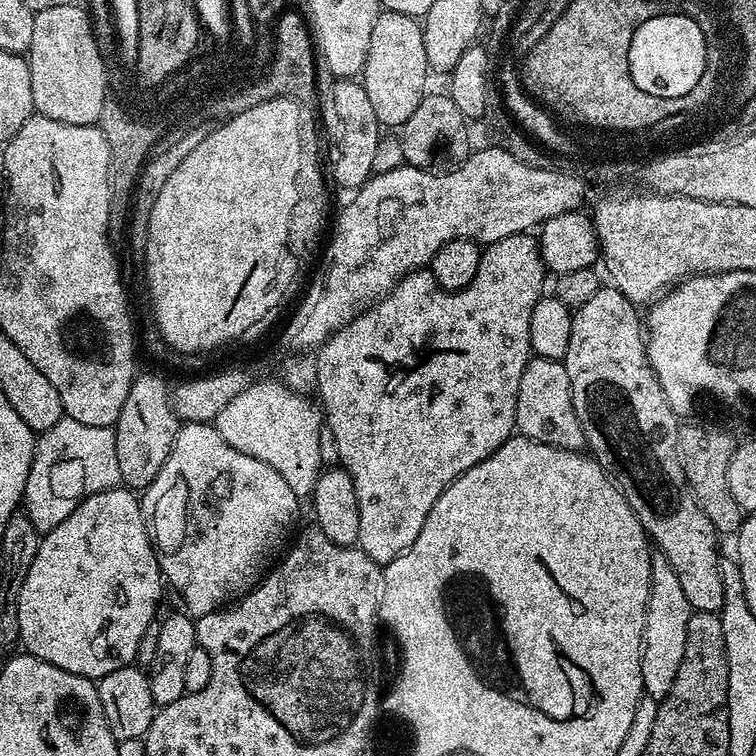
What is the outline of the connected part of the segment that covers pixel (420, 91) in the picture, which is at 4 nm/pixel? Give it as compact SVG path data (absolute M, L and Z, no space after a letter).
M381 11L374 22L374 30L370 30L370 46L366 50L366 62L362 73L362 83L366 95L374 105L374 114L382 126L388 124L392 130L414 114L418 102L426 94L424 88L428 84L430 69L426 58L426 42L421 21L415 16Z

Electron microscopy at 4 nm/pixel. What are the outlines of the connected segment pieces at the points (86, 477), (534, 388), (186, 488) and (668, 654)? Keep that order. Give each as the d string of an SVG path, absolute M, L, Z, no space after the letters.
M65 418L54 422L50 430L36 436L36 449L32 455L23 503L30 522L34 522L34 526L43 534L66 522L81 500L119 484L115 431L102 426L85 426L82 422Z
M541 356L529 359L526 370L522 374L522 382L518 382L516 432L531 440L537 440L543 444L553 444L559 448L580 450L585 447L584 431L578 422L578 414L574 410L574 402L572 401L570 374L566 374L566 366L563 360L551 360Z
M212 422L185 423L181 427L180 433L174 438L174 446L170 450L162 470L158 470L158 478L154 478L154 482L150 482L150 486L143 489L142 492L142 507L148 521L148 531L152 537L156 555L160 557L160 571L163 579L167 583L169 580L180 591L180 600L193 617L219 612L221 608L239 601L240 597L252 591L257 583L264 579L266 569L269 567L268 559L275 554L276 547L284 540L283 528L290 527L292 519L296 516L296 504L298 504L298 498L294 494L294 490L290 490L290 486L286 486L286 481L282 478L282 474L278 474L278 470L266 466L266 462L258 462L258 458L250 458L250 454L242 454L242 450L234 450L234 446L230 446L230 442L226 442L226 438L222 438L222 434L218 434L215 423Z
M653 551L650 594L646 602L646 622L640 642L640 669L645 693L658 702L670 694L670 686L674 686L674 678L678 678L678 666L682 666L682 654L686 654L686 626L690 626L693 611L690 602L686 602L682 585L678 583L678 574L674 574L674 566L670 566L664 552Z

